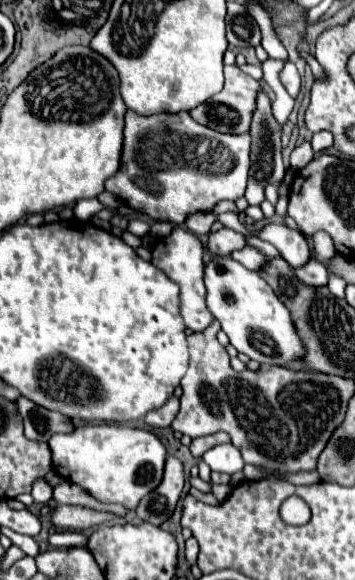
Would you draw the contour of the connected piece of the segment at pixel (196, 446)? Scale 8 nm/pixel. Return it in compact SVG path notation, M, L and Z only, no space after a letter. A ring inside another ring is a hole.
M216 432L216 434L204 436L204 438L196 438L196 440L192 440L192 444L190 444L190 452L192 452L196 458L200 458L206 450L210 450L210 448L216 446L216 444L224 444L224 442L230 442L228 434L224 434L224 432Z

